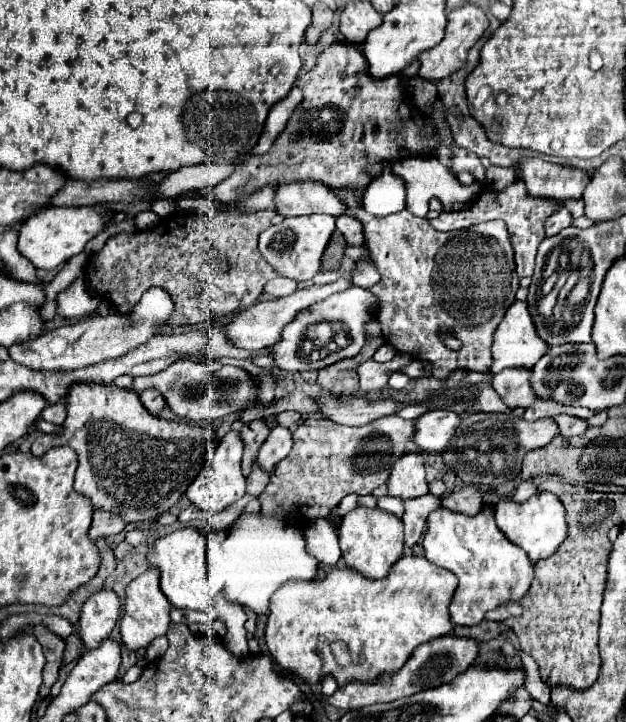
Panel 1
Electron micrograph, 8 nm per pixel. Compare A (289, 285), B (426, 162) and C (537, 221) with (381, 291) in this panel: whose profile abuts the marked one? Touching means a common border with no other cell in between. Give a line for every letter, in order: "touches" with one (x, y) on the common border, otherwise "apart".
A: apart
B: touches (415, 215)
C: touches (480, 223)

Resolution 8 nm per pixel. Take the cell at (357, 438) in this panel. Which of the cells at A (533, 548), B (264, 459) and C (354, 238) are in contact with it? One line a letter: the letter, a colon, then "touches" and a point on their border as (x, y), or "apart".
A: apart
B: touches (286, 455)
C: apart

